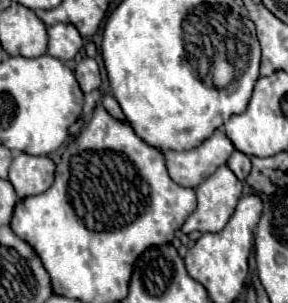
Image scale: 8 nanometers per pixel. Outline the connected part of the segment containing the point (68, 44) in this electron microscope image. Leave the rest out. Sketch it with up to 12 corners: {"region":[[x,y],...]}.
{"region":[[75,25],[47,29],[51,57],[73,59],[83,47]]}

